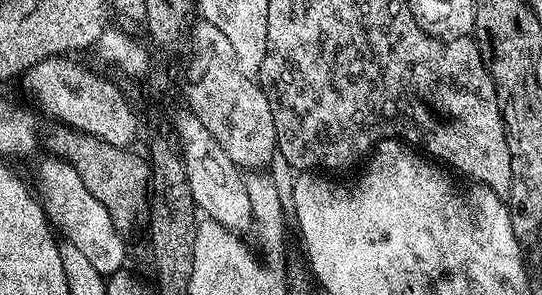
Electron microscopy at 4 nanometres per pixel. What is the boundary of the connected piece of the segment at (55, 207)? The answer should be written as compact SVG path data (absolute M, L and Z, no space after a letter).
M58 157L45 160L39 167L37 195L52 228L58 229L61 235L61 230L63 230L62 238L68 243L77 245L77 249L81 249L81 253L85 253L85 257L89 257L89 261L92 263L93 269L97 269L97 273L108 277L115 271L124 270L126 263L123 262L127 259L127 247L123 244L124 236L117 229L117 225L113 225L113 217L109 217L109 209L105 209L105 205L101 205L101 201L97 201L97 197L93 197L93 193L89 193L89 189L85 189L85 181L81 181L75 166Z

